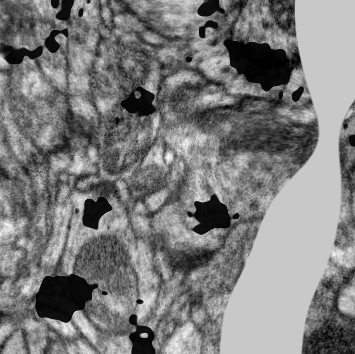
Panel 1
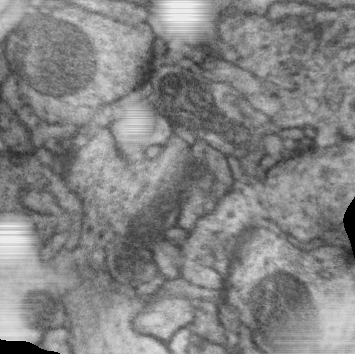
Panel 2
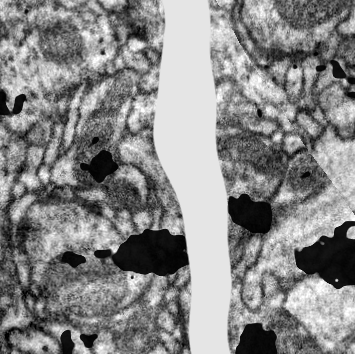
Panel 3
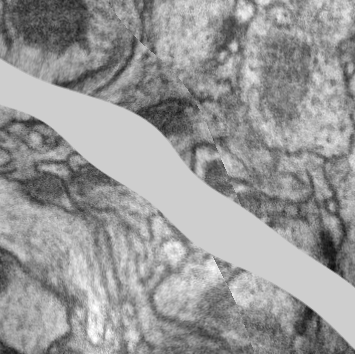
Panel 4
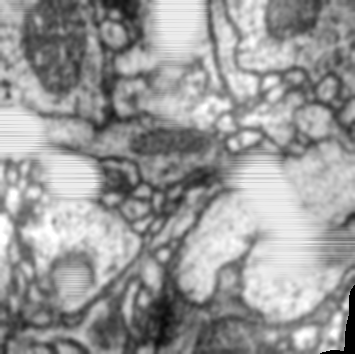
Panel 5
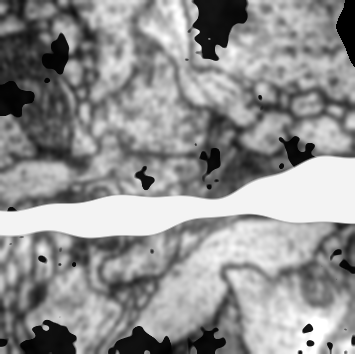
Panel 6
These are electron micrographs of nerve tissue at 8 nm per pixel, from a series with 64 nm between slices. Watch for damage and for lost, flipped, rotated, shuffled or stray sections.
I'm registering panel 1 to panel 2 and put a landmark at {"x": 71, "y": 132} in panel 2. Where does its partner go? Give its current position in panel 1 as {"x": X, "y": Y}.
{"x": 164, "y": 254}

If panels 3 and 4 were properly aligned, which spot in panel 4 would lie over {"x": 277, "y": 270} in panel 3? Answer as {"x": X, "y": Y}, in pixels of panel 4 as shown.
{"x": 73, "y": 287}

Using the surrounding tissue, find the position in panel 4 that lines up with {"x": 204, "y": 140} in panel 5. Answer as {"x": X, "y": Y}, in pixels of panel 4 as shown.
{"x": 91, "y": 172}

